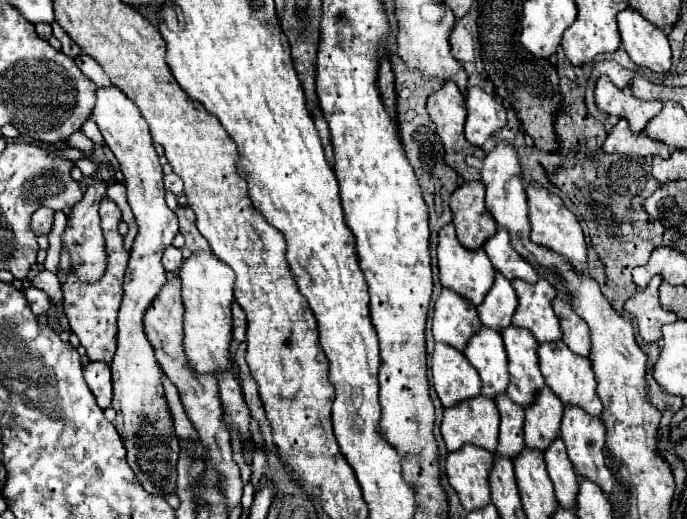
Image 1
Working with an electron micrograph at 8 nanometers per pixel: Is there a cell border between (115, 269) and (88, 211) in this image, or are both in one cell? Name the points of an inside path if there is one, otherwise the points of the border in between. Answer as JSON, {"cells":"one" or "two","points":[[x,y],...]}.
{"cells":"two","points":[[91,282],[98,282],[99,278],[102,278],[107,265],[105,241],[99,216],[99,204],[105,196]]}

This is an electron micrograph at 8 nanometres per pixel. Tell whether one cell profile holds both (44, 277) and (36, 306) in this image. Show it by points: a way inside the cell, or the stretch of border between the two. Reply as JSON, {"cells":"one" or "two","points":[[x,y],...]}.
{"cells":"two","points":[[32,286],[36,287],[37,289],[41,289],[42,291],[45,291],[48,294],[48,297],[51,299],[52,309]]}

